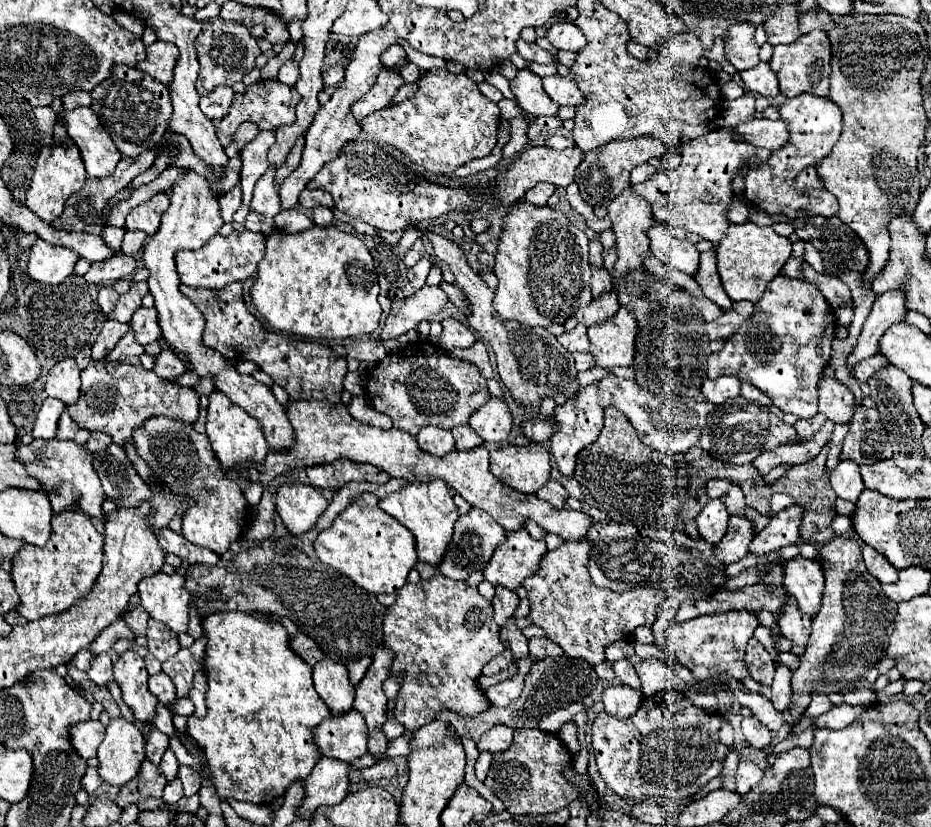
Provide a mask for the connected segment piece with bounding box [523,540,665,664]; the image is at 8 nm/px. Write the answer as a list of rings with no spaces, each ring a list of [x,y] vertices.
[[[565,540],[557,550],[553,552],[545,552],[545,556],[541,556],[541,564],[535,576],[529,576],[523,586],[527,590],[527,598],[531,602],[531,614],[529,618],[533,620],[533,624],[541,626],[547,632],[547,638],[551,638],[553,642],[557,642],[567,656],[571,658],[585,658],[589,664],[599,664],[605,660],[605,646],[629,638],[633,634],[633,630],[637,626],[643,624],[653,624],[655,622],[655,614],[657,608],[663,600],[663,590],[660,588],[649,588],[637,586],[629,592],[613,592],[613,590],[605,590],[605,588],[597,588],[587,572],[587,560],[589,560],[589,550],[593,546],[587,542],[575,542],[575,540]]]

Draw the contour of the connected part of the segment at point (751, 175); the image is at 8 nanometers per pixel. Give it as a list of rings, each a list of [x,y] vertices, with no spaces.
[[[801,94],[801,96],[795,96],[795,98],[787,98],[779,104],[779,116],[781,120],[787,124],[789,128],[789,142],[785,144],[785,148],[779,148],[777,152],[771,152],[771,156],[763,162],[759,162],[755,168],[747,168],[745,172],[745,198],[759,210],[767,212],[767,214],[783,214],[787,216],[789,222],[797,220],[799,212],[807,212],[809,216],[825,216],[825,218],[831,218],[833,214],[837,214],[837,200],[823,188],[815,188],[815,190],[807,190],[807,192],[801,192],[795,188],[795,178],[797,174],[807,168],[807,166],[815,166],[821,158],[825,158],[831,148],[837,144],[839,140],[839,134],[841,134],[841,110],[827,98],[823,96],[811,96],[811,94]]]

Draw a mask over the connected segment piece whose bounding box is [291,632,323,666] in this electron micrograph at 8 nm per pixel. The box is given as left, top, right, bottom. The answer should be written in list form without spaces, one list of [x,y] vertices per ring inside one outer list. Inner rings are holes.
[[[301,632],[291,640],[291,648],[293,648],[309,666],[315,666],[315,664],[323,658],[323,652],[319,650],[319,646],[317,646],[309,636],[303,636]]]

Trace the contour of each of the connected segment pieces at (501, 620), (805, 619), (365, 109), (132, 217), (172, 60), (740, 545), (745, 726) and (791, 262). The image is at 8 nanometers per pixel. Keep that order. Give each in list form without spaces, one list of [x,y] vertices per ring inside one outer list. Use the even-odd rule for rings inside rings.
[[[495,588],[495,598],[493,598],[495,622],[499,626],[503,626],[507,622],[507,618],[513,616],[517,604],[519,604],[519,596],[513,590],[509,590],[509,588]]]
[[[793,600],[779,616],[779,628],[781,628],[781,634],[793,642],[793,648],[789,652],[795,656],[801,656],[807,648],[807,640],[811,634],[811,616],[805,616],[797,608],[797,602]]]
[[[389,70],[379,72],[373,88],[351,106],[353,116],[357,120],[363,120],[371,112],[377,112],[381,108],[387,108],[391,104],[393,94],[397,92],[397,88],[401,84],[403,84],[403,80],[401,80],[401,74],[399,72],[389,72]]]
[[[159,192],[153,198],[149,198],[147,202],[135,206],[125,220],[125,228],[127,230],[143,230],[149,236],[153,236],[161,224],[161,214],[169,208],[169,198],[167,194]]]
[[[157,40],[151,46],[147,46],[147,58],[139,64],[139,70],[153,76],[161,84],[169,84],[173,80],[175,64],[177,64],[177,46]]]
[[[731,516],[727,534],[723,536],[721,544],[715,546],[717,560],[721,560],[721,564],[727,564],[727,566],[733,562],[739,562],[749,554],[749,544],[753,536],[755,536],[753,526],[745,516]]]
[[[755,716],[745,718],[741,724],[741,730],[743,730],[743,736],[749,742],[749,746],[759,748],[759,750],[765,750],[771,746],[773,732],[767,726],[763,726]]]
[[[791,256],[787,262],[785,262],[785,266],[781,268],[781,274],[785,274],[785,276],[789,276],[789,278],[803,278],[803,264],[805,264],[805,258],[803,256]]]

